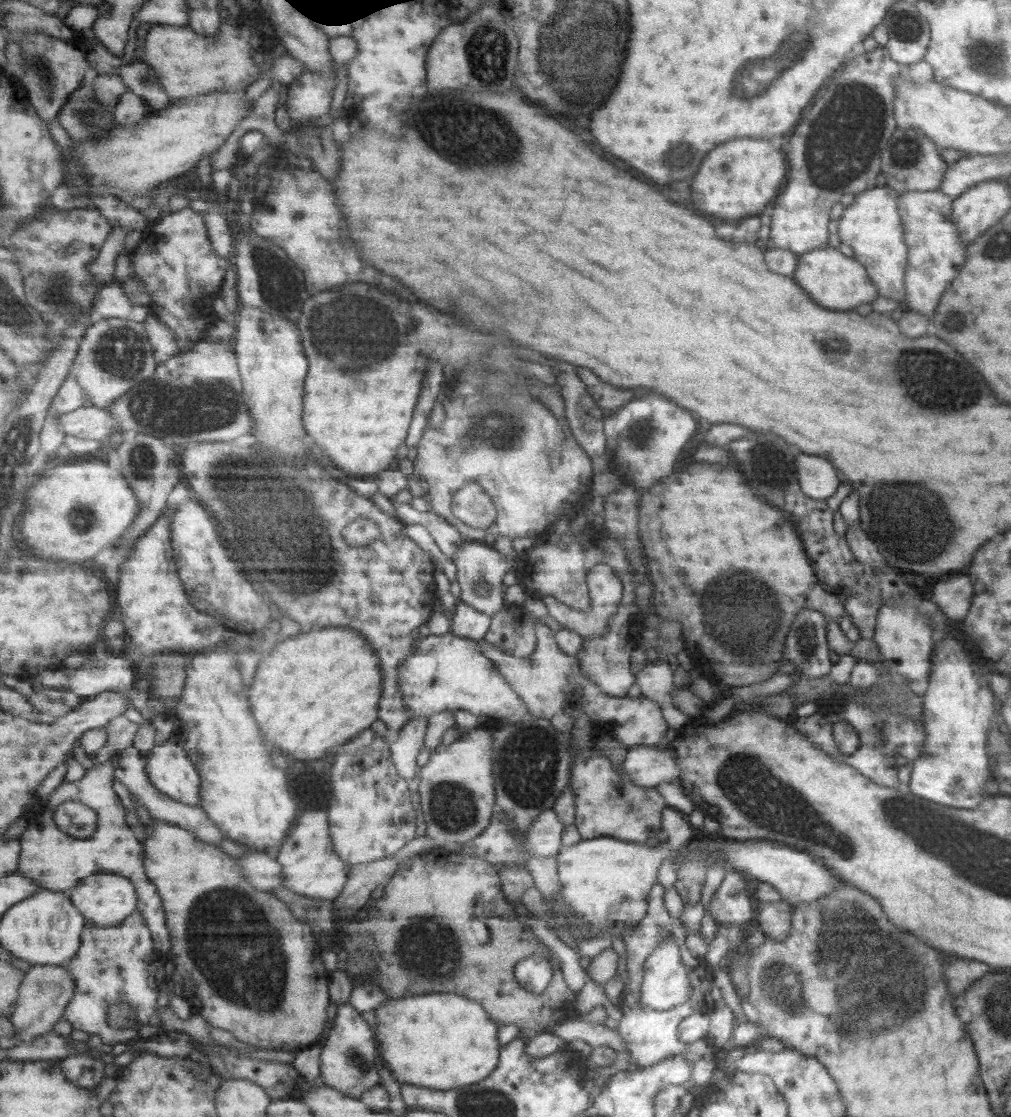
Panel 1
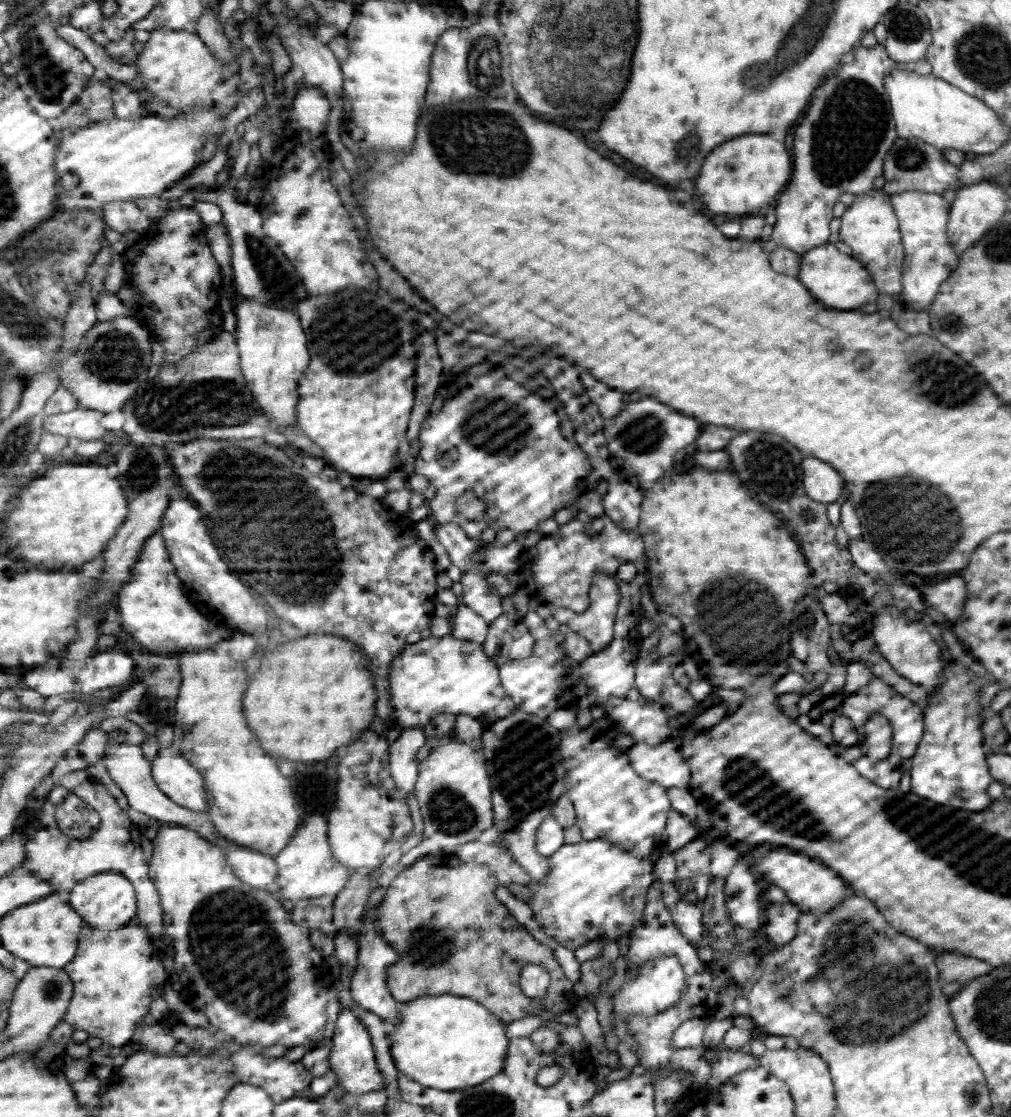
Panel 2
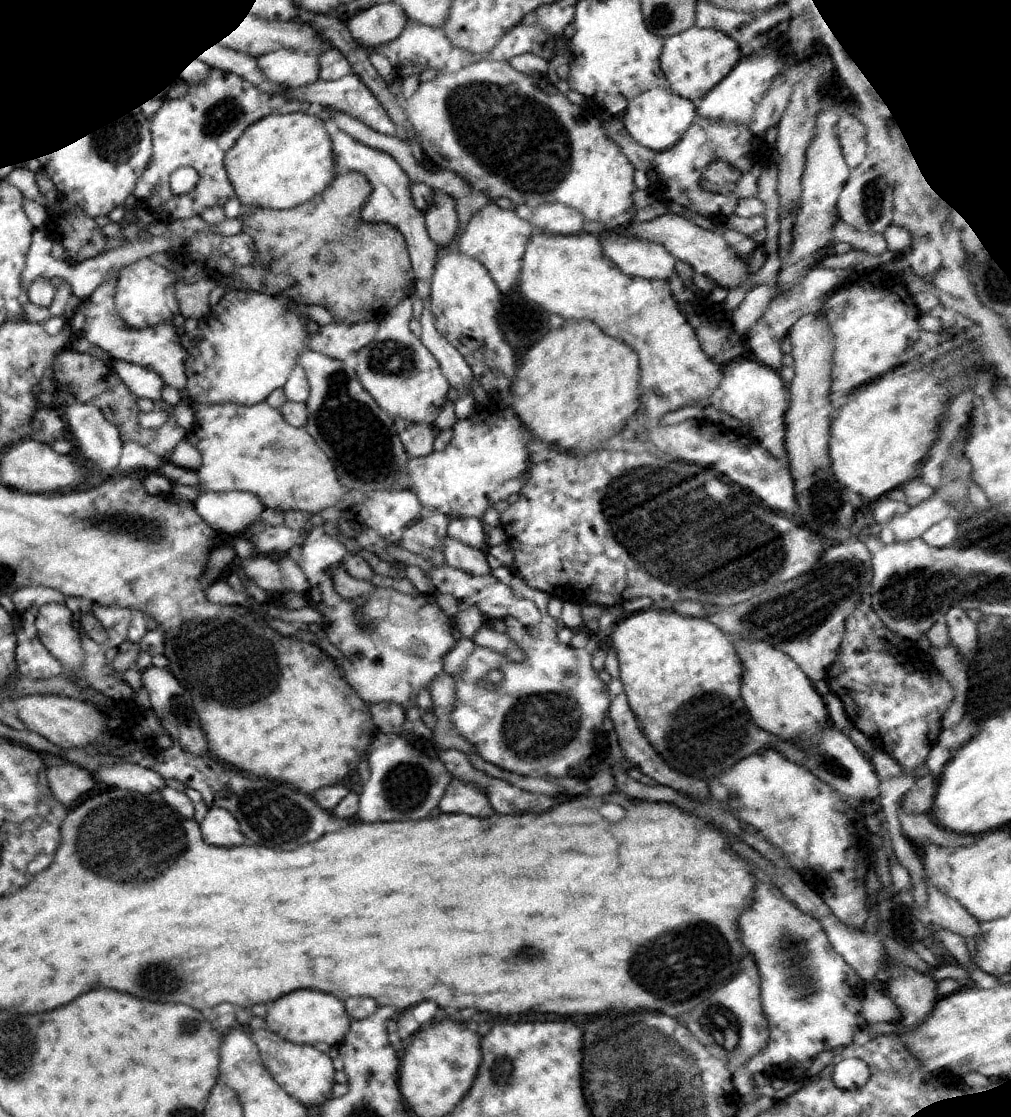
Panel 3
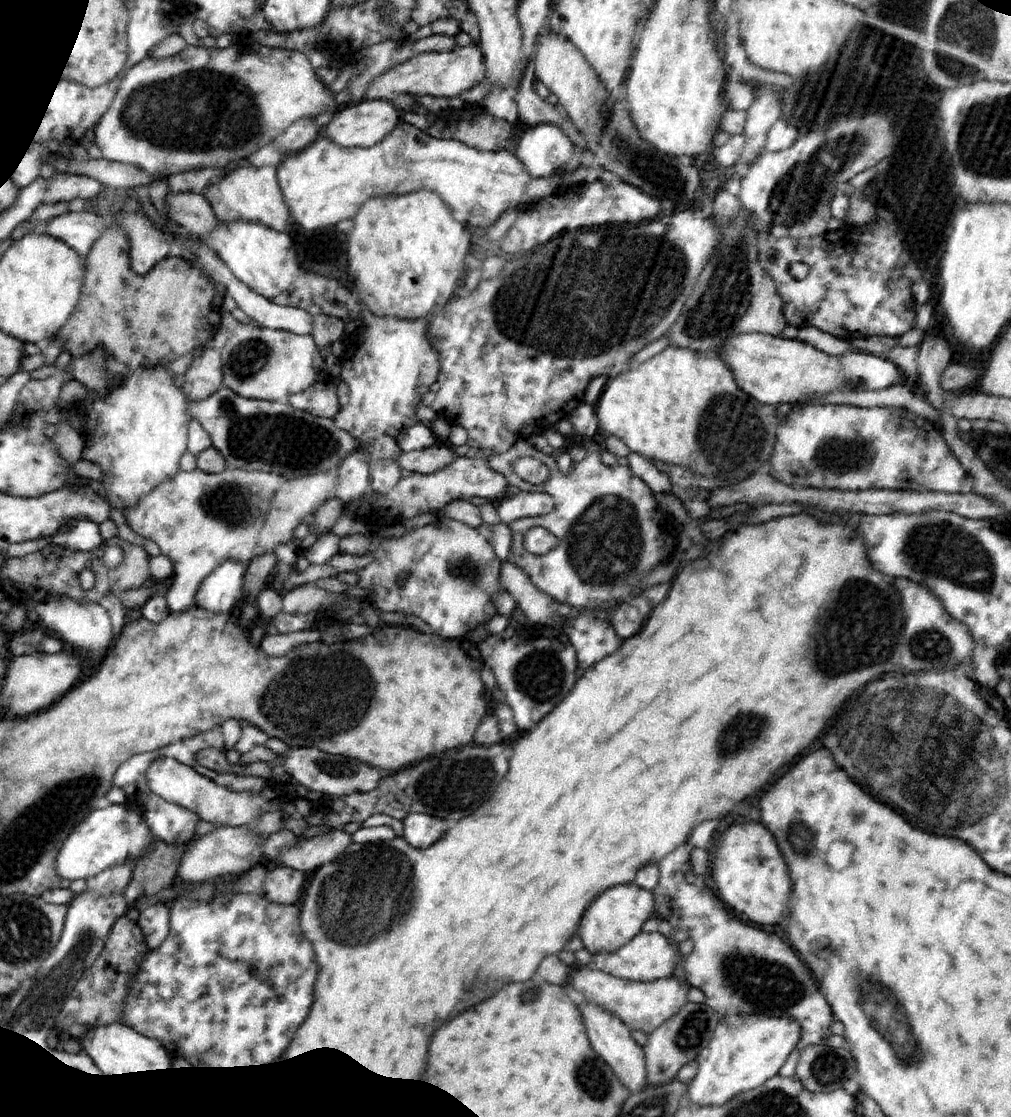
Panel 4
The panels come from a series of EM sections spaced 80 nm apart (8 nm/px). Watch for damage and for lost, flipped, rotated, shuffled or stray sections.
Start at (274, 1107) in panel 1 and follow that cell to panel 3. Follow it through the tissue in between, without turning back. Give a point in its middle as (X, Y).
(376, 25)

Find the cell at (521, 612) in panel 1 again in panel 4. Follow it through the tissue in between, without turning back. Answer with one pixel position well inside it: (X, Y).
(382, 456)

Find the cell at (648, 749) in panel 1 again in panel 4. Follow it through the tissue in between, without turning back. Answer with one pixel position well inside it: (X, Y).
(223, 589)

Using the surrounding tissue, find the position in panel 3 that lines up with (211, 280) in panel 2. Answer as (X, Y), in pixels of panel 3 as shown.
(860, 716)

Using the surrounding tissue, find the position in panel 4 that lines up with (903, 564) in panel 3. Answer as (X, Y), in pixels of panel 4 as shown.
(774, 182)

